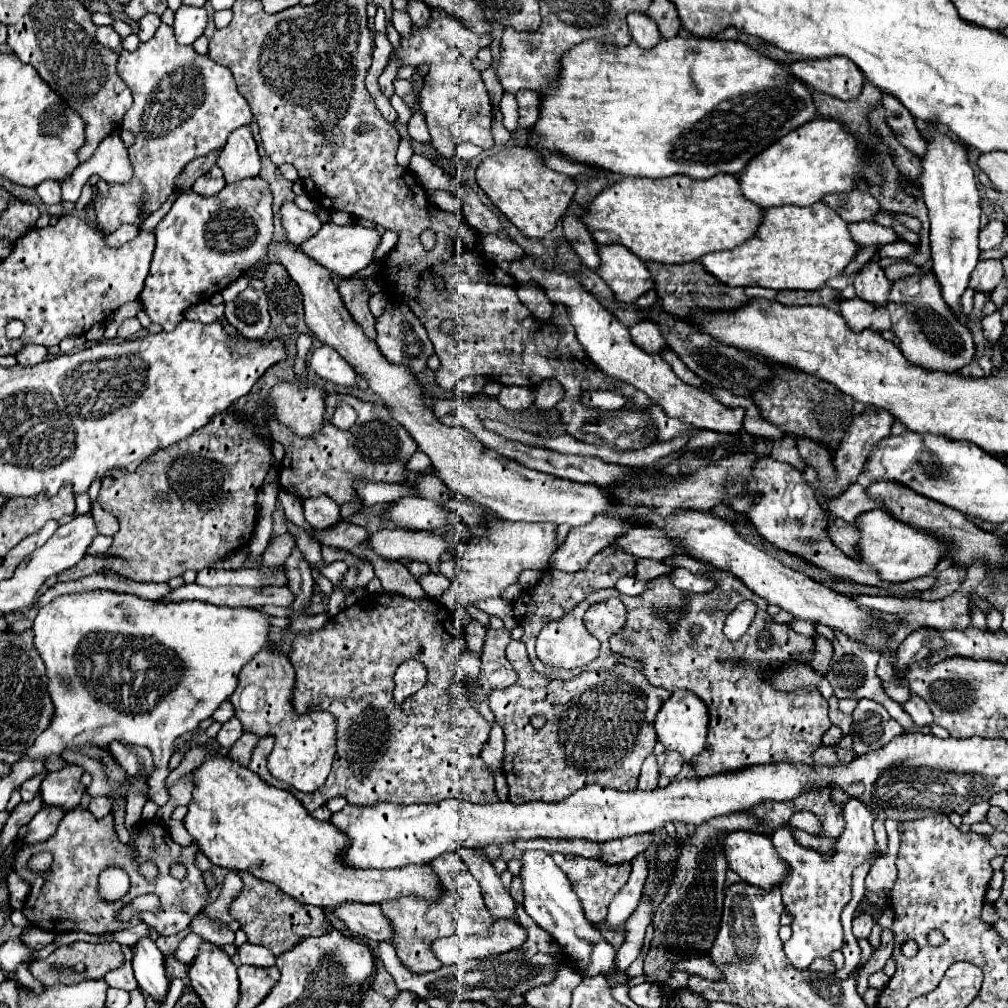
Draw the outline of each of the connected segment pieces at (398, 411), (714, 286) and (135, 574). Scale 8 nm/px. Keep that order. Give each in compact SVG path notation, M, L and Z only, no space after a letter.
M291 243L279 245L277 257L303 293L305 321L309 329L315 333L315 337L321 343L333 347L351 367L355 367L363 377L369 379L369 387L385 401L393 417L399 423L403 423L403 427L417 441L419 449L429 455L439 477L459 497L477 501L479 505L487 507L505 521L549 521L555 525L569 525L569 527L587 525L599 513L615 507L615 499L597 485L575 483L569 479L559 479L547 473L527 469L517 461L511 461L499 455L497 451L487 449L467 429L447 427L439 423L439 419L435 419L431 409L425 405L423 395L413 395L421 393L417 377L411 375L407 367L389 363L377 349L377 343L369 341L363 329L357 323L353 323L331 279L331 273L319 263L315 263L311 257L303 255L299 247Z
M691 261L691 263L681 263L681 265L661 265L661 263L647 263L647 269L651 273L651 277L655 279L655 291L659 295L659 305L679 317L679 319L687 319L693 307L699 309L737 309L743 305L745 297L739 295L735 289L719 283L719 279L715 279L711 273L705 271L705 267L699 261Z
M223 411L215 415L207 425L203 425L199 431L193 431L187 439L173 443L171 447L151 455L151 459L143 461L133 473L111 471L103 479L99 503L105 511L109 511L121 521L121 529L113 537L113 545L107 551L107 555L85 555L75 567L59 573L57 579L75 581L103 569L113 569L119 575L129 577L133 581L165 583L173 577L183 575L189 569L201 571L205 567L213 567L219 559L225 559L227 555L249 545L251 533L257 523L255 497L265 481L271 459L273 457L269 443L263 443L255 435L253 427L235 421L231 411Z

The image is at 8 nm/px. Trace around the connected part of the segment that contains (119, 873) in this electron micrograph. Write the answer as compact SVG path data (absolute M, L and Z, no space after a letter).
M109 867L99 875L99 891L105 901L121 899L129 889L129 877L119 867Z

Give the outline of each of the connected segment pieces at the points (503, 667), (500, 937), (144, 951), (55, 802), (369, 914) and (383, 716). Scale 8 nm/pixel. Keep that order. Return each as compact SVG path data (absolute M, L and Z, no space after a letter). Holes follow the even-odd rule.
M487 629L483 653L481 653L481 685L485 691L503 689L517 681L517 675L511 663L505 657L505 647L509 645L511 635L507 629Z
M497 919L481 935L469 935L469 937L451 935L445 939L437 939L437 943L431 945L431 951L443 965L457 965L469 959L507 953L525 943L525 939L527 931L517 921Z
M143 939L135 945L133 971L139 989L161 1007L169 993L169 979L163 967L163 955L151 939Z
M67 765L65 769L47 775L41 783L43 803L49 807L63 807L65 811L73 811L85 791L81 775L83 769L77 765Z
M341 903L333 909L335 917L345 923L345 927L351 933L365 935L375 941L387 941L391 939L391 925L383 917L381 909L377 905L367 903Z
M381 593L381 595L367 595L365 599L357 601L355 605L343 609L337 617L331 617L329 623L319 631L319 633L311 633L311 635L299 635L299 639L293 641L293 651L291 651L291 665L295 667L295 689L293 689L293 709L295 713L303 715L307 711L329 711L333 717L335 717L335 723L337 723L337 753L335 753L335 761L333 761L333 769L325 781L323 787L319 787L315 793L297 793L297 791L291 791L303 805L309 813L313 813L315 809L323 807L329 799L333 797L345 797L351 805L365 805L365 807L371 807L375 803L381 803L381 801L387 801L387 803L401 803L401 805L409 805L409 803L435 803L435 801L441 801L441 799L463 799L463 801L471 801L471 803L495 803L499 801L497 793L495 793L495 779L493 779L493 773L489 771L489 767L481 761L481 749L483 745L487 743L489 739L489 731L491 731L491 725L489 721L483 719L483 715L477 711L477 709L469 709L473 703L469 699L453 699L449 689L451 689L451 683L453 683L453 677L459 669L459 657L463 655L465 651L465 639L463 635L437 635L437 631L443 633L443 615L441 611L435 611L437 607L433 603L423 603L423 601L411 601L403 595L389 595L389 593ZM407 659L417 659L421 661L425 667L427 667L427 685L423 689L419 689L413 697L405 699L403 703L395 703L393 699L393 689L395 689L395 683L393 683L393 675L397 671L397 667L401 663L405 663Z

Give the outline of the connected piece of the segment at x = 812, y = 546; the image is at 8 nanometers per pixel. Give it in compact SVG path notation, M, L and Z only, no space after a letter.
M773 457L759 459L757 467L753 469L753 475L747 481L747 493L759 495L759 503L755 507L751 507L747 511L747 515L749 515L751 523L755 525L755 529L759 531L761 537L765 537L769 543L773 543L773 545L777 545L789 553L795 553L795 555L809 559L817 567L829 571L833 577L849 579L849 581L863 583L863 585L877 585L883 589L891 589L891 593L895 593L895 595L907 593L907 591L927 591L927 589L935 587L935 575L933 573L919 577L915 581L907 581L907 583L887 583L887 581L881 581L877 577L875 569L847 559L847 555L835 547L831 539L825 535L827 519L823 515L823 507L817 503L815 493L807 485L803 473L799 469L795 469L793 465L775 461Z

